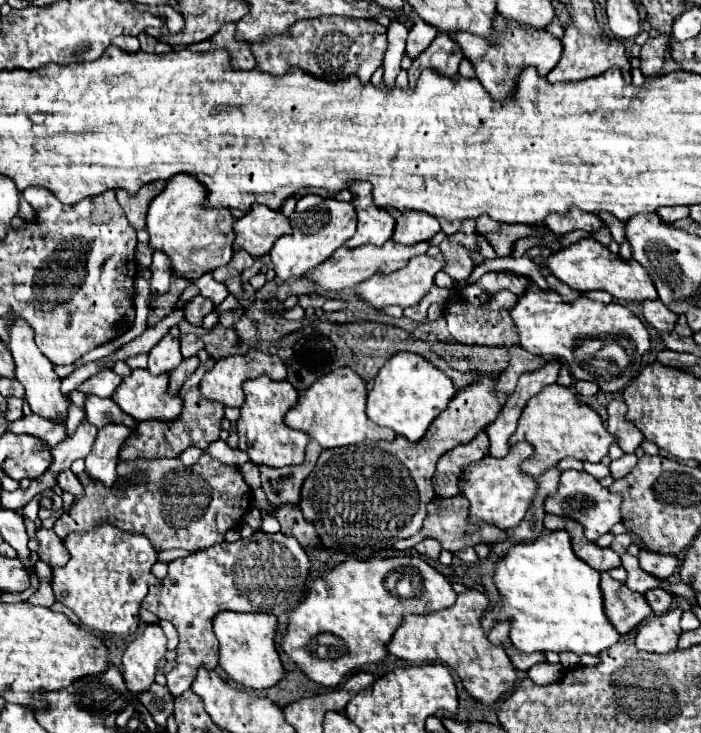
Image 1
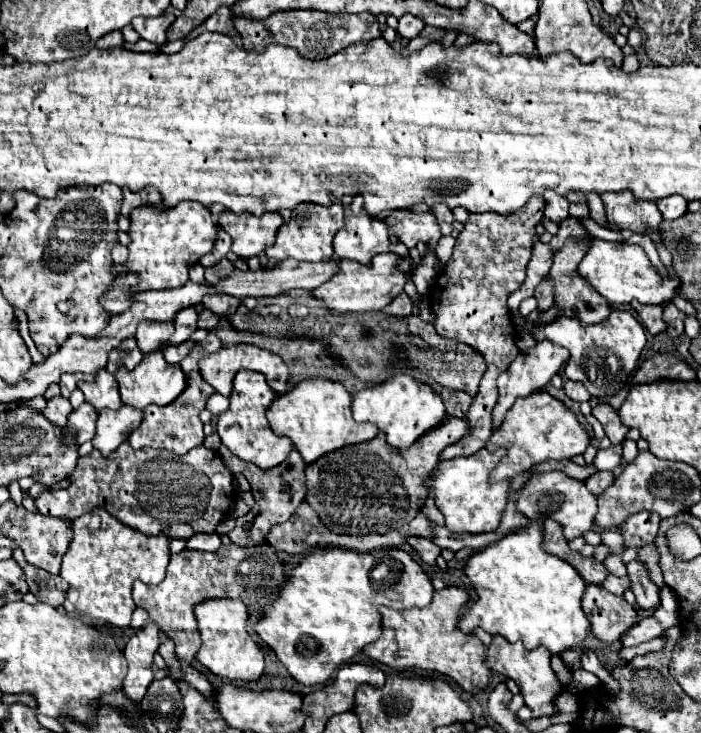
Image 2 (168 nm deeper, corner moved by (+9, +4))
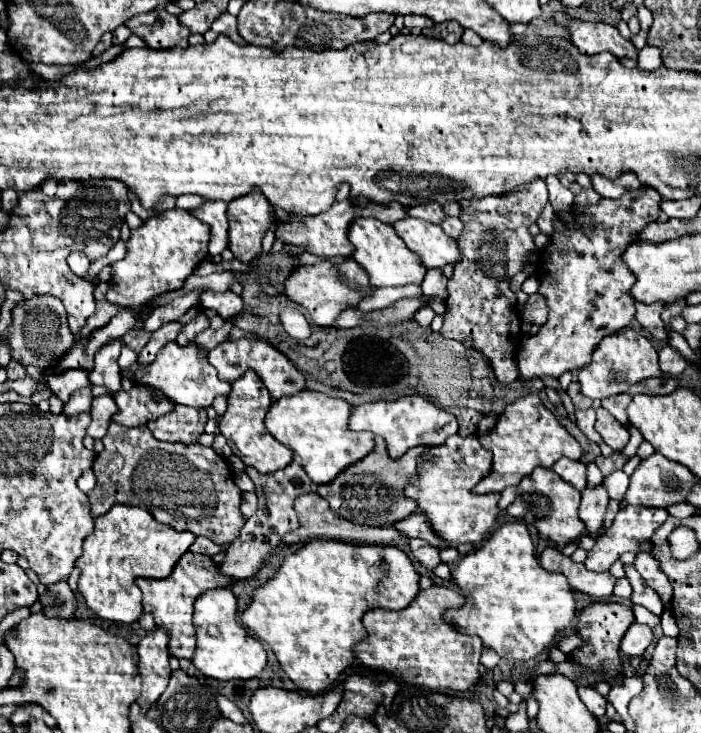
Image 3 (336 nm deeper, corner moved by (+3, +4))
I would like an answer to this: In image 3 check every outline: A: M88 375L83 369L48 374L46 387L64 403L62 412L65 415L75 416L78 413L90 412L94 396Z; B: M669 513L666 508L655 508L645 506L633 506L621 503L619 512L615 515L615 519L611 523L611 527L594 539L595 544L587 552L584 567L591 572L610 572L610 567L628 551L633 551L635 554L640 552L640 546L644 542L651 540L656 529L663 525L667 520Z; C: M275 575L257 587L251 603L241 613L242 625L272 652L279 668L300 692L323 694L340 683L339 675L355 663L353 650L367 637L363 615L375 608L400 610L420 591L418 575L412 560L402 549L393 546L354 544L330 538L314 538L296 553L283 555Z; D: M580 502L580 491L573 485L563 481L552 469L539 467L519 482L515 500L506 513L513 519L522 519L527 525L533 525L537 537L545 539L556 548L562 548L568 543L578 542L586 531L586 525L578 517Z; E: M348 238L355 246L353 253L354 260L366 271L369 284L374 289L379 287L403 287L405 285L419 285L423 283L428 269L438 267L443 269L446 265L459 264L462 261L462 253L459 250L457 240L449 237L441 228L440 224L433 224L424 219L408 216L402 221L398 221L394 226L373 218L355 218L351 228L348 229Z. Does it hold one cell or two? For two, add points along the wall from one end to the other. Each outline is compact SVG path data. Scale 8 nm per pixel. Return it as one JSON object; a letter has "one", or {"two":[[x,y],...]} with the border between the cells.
{"A":{"two":[[91,385],[88,384],[85,387],[77,388],[64,403]]},"B":"one","C":"one","D":"one","E":{"two":[[394,226],[396,234],[410,250],[419,256],[419,260],[427,269]]}}

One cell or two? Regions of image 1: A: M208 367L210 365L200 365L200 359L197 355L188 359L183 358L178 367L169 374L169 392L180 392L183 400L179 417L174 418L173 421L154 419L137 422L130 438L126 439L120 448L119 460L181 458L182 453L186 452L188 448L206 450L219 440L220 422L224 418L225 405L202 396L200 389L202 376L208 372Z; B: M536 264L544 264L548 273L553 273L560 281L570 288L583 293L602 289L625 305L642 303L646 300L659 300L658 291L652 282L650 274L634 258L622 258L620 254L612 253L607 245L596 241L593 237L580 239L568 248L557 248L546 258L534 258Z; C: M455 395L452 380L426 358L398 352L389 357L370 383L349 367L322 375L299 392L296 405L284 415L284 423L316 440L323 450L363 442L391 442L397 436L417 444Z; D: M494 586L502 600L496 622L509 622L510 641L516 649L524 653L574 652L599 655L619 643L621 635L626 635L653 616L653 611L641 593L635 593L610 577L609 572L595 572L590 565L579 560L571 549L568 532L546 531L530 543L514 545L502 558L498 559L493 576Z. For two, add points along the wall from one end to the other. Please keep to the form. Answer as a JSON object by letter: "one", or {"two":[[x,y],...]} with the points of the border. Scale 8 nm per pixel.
{"A":{"two":[[200,365],[183,381],[178,389],[179,391]]},"B":"one","C":{"two":[[369,383],[365,400],[366,416],[376,424],[389,427],[397,435]]},"D":{"two":[[600,574],[599,588],[603,613],[620,636]]}}

